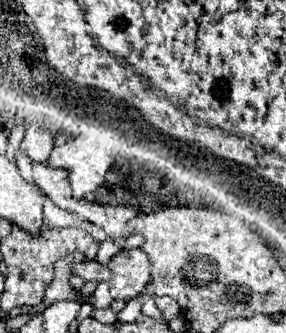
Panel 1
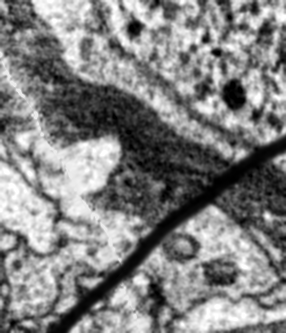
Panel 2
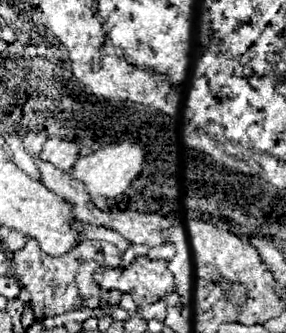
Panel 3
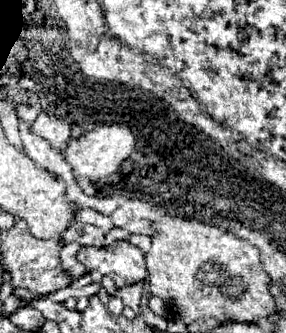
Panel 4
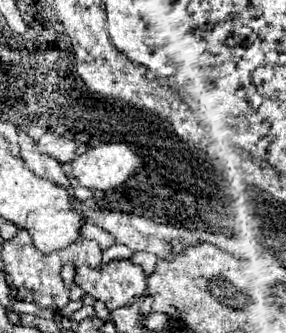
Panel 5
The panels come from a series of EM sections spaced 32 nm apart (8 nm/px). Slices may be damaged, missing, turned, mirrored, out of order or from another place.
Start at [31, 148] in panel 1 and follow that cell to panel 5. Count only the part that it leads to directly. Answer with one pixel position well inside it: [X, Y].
[64, 149]

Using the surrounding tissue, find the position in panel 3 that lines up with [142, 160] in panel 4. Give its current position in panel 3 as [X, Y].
[155, 176]

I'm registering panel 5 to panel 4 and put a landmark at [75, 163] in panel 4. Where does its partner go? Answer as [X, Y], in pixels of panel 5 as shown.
[77, 178]

